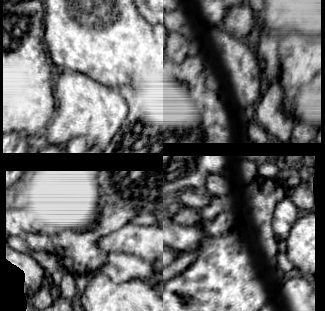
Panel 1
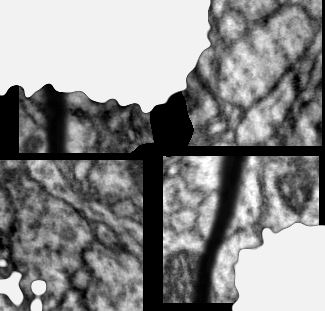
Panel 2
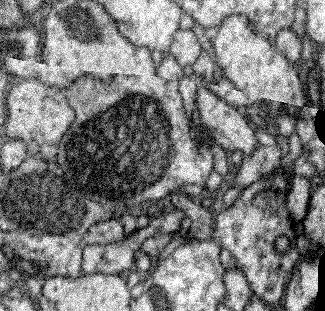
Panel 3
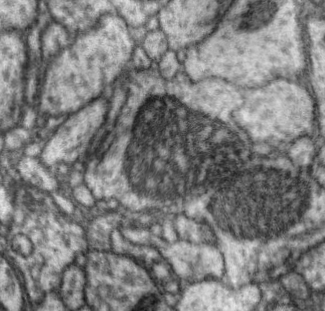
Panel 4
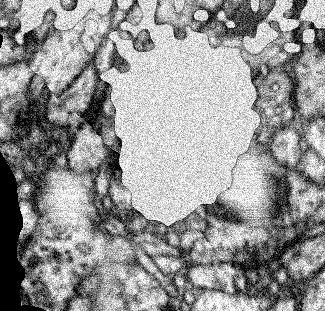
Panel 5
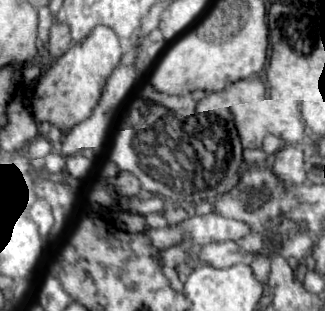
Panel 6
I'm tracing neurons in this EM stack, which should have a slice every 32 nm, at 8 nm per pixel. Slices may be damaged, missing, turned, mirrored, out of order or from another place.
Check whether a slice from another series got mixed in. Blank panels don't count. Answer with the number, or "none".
none

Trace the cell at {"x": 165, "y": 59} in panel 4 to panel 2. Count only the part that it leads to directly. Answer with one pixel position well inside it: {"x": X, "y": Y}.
{"x": 185, "y": 221}

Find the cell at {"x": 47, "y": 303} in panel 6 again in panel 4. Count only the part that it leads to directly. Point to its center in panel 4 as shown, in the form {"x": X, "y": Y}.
{"x": 72, "y": 294}

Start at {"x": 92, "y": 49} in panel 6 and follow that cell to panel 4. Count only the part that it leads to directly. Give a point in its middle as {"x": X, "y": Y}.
{"x": 81, "y": 76}

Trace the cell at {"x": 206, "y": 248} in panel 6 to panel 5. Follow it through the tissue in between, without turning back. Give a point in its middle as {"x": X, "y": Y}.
{"x": 223, "y": 278}

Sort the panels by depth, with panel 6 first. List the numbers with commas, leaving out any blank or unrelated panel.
6, 1, 2, 5, 3, 4

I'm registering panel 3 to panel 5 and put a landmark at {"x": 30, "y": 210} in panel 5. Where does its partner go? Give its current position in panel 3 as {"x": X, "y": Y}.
{"x": 296, "y": 186}

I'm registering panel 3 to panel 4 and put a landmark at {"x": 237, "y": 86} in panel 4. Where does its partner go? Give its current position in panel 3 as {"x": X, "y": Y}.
{"x": 66, "y": 83}

